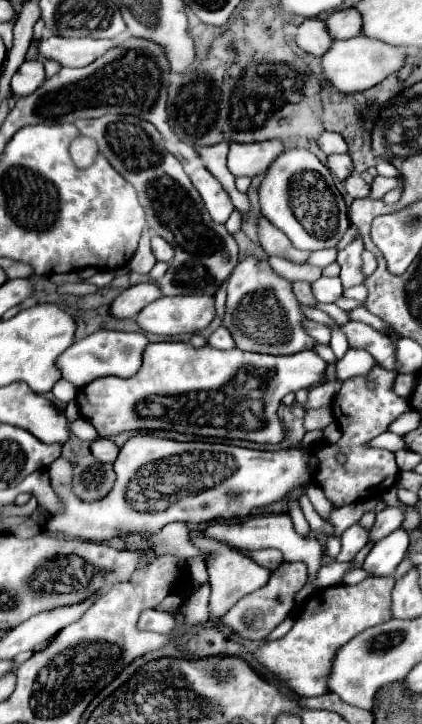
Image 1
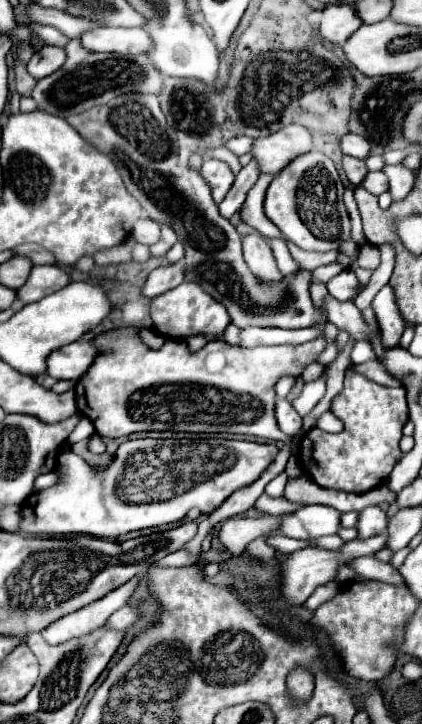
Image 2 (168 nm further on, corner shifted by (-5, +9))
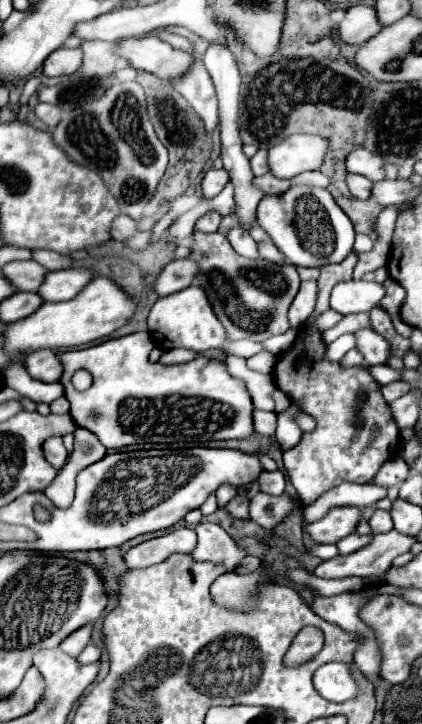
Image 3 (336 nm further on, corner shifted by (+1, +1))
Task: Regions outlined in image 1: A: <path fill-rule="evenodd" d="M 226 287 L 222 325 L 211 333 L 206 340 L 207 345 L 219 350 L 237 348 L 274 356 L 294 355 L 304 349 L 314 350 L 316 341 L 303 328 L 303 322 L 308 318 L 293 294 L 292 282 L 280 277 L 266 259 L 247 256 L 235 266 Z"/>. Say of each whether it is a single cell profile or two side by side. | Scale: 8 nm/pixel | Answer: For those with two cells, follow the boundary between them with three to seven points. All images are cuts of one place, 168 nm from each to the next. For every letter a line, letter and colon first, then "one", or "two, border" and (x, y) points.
A: two, border (222, 323), (230, 333), (235, 347)

